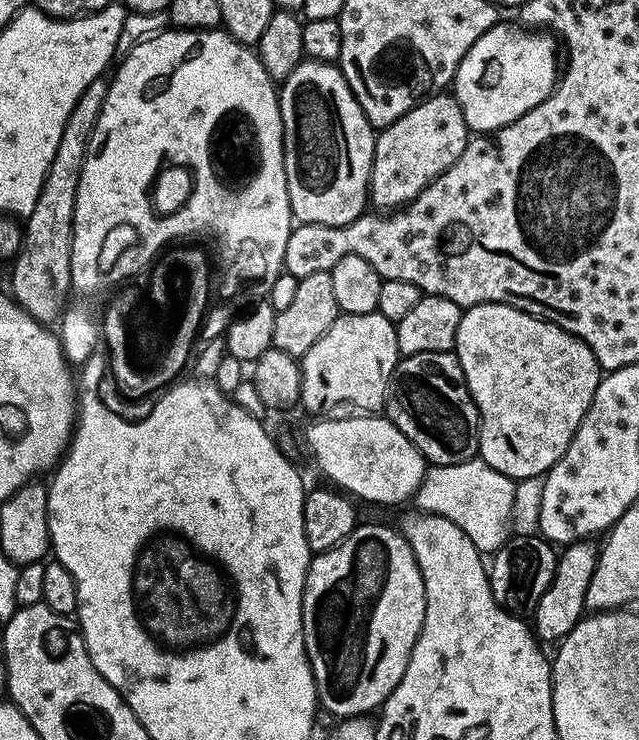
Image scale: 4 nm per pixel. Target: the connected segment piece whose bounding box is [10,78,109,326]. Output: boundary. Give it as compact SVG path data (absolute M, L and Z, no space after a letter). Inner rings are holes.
M101 78L90 82L90 86L82 90L82 98L78 98L66 122L66 130L62 132L62 142L58 142L54 162L50 162L46 182L42 182L42 194L38 194L38 202L34 202L34 210L26 217L26 223L22 228L23 241L14 257L16 265L12 268L10 296L32 319L44 326L51 325L51 320L55 321L61 315L60 303L63 302L64 295L70 292L72 282L70 254L78 178L82 174L82 166L88 156L88 143L92 140L92 131L98 122L102 102L106 102L108 85L109 81Z

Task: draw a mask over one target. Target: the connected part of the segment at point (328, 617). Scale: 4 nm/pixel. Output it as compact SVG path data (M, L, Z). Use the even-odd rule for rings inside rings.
M361 523L338 546L334 546L329 552L321 552L313 555L311 564L308 565L308 577L304 583L304 597L302 598L302 630L304 631L304 645L308 661L314 674L316 683L316 698L321 709L324 708L335 718L351 718L372 714L375 708L379 709L389 694L402 682L402 674L406 674L406 666L410 662L410 654L416 645L418 634L424 625L424 583L422 574L418 570L418 562L412 553L412 547L403 535L395 527L387 528L384 524Z

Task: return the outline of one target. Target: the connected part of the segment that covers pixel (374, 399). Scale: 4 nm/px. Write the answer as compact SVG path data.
M381 312L366 314L340 314L335 322L310 346L308 353L302 357L303 376L301 378L301 394L299 403L312 414L320 414L323 408L332 408L335 404L353 404L353 409L363 410L368 414L376 414L385 407L388 384L392 381L392 372L396 361L401 359L396 337L396 325L387 320Z

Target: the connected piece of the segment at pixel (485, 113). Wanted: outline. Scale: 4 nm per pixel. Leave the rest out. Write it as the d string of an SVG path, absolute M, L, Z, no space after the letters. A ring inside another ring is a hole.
M498 22L462 58L462 62L456 67L455 77L450 85L458 106L466 118L466 126L476 134L494 134L499 128L505 128L507 124L513 124L522 114L534 110L548 95L551 94L558 80L558 68L556 72L556 60L552 57L552 44L543 40L543 35L529 32L518 27L515 23L504 24Z

